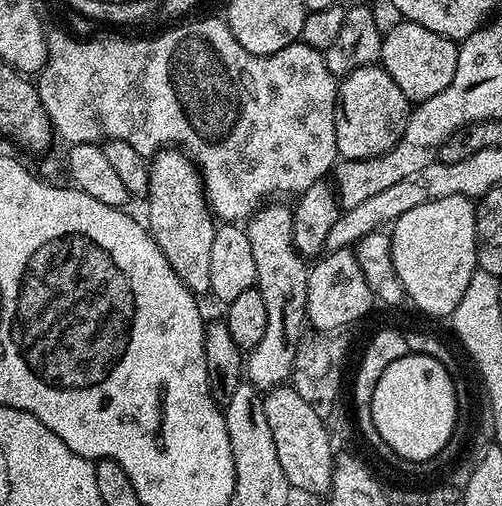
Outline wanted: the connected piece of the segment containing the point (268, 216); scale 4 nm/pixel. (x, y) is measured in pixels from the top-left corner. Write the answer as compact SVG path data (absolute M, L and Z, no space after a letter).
M273 205L262 206L247 220L251 254L255 257L255 287L260 291L263 305L267 309L267 330L263 332L259 345L255 345L255 349L248 352L243 363L248 382L258 389L272 389L290 382L296 349L307 331L305 306L310 264L306 256L300 255L293 244L292 210L288 206L269 206Z

